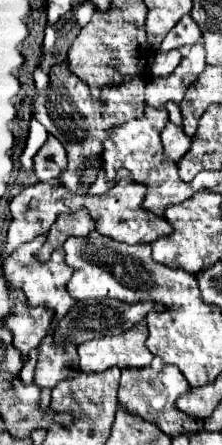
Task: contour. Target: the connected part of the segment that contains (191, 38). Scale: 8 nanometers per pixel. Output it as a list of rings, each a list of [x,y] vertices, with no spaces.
[[[186,16],[166,34],[160,50],[172,50],[172,48],[182,48],[186,44],[196,44],[200,42],[200,38],[202,38],[202,32],[198,24],[190,16]]]

